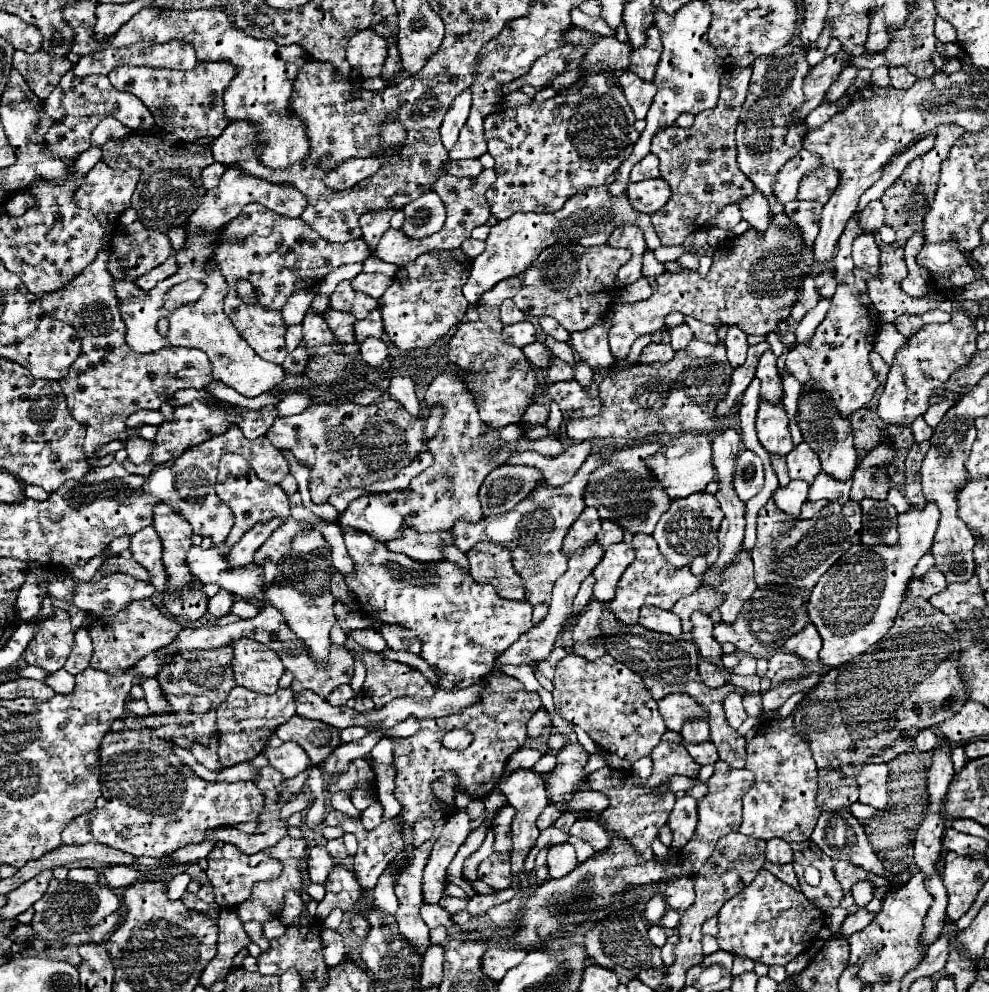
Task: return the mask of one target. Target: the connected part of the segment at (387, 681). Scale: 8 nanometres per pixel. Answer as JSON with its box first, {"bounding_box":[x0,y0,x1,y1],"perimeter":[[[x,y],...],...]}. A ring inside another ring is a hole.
{"bounding_box":[343,639,435,709],"perimeter":[[[347,639],[345,645],[343,645],[355,659],[363,661],[365,669],[367,669],[367,679],[363,683],[363,693],[373,699],[375,703],[375,709],[381,709],[385,703],[389,703],[391,699],[395,697],[431,697],[435,693],[435,687],[425,679],[425,675],[409,665],[403,665],[403,663],[397,663],[397,661],[389,661],[389,659],[383,659],[383,655],[379,653],[373,653],[373,651],[367,651],[363,649],[359,643],[355,643],[353,639]]]}

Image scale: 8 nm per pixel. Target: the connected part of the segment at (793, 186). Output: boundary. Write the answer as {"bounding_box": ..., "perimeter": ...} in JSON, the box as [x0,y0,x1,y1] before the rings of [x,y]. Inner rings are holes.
{"bounding_box":[775,149,823,203],"perimeter":[[[801,149],[799,155],[795,155],[793,159],[789,159],[779,175],[775,177],[775,197],[779,199],[779,203],[787,203],[787,201],[793,201],[797,197],[797,187],[799,187],[799,181],[803,179],[803,175],[807,171],[813,171],[813,169],[819,169],[823,167],[819,157],[817,155],[811,155],[809,151]]]}

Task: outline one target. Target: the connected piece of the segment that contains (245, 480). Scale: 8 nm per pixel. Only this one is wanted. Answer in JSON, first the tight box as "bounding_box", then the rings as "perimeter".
{"bounding_box":[217,455,289,545],"perimeter":[[[223,455],[221,463],[219,463],[219,475],[217,475],[217,495],[223,499],[223,503],[227,503],[235,515],[235,525],[225,541],[225,545],[235,545],[257,521],[269,521],[273,517],[281,517],[281,519],[289,519],[289,499],[285,495],[285,491],[277,485],[265,483],[261,481],[255,471],[251,469],[251,465],[247,463],[247,459],[243,459],[241,455]]]}

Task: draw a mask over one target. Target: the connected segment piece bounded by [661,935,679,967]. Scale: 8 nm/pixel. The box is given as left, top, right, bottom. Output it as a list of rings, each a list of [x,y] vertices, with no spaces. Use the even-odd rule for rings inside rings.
[[[671,935],[671,937],[667,937],[667,943],[665,943],[663,949],[661,949],[661,959],[663,959],[663,963],[665,963],[667,967],[673,963],[673,949],[675,949],[677,941],[679,941],[679,937],[677,937],[677,935]]]

